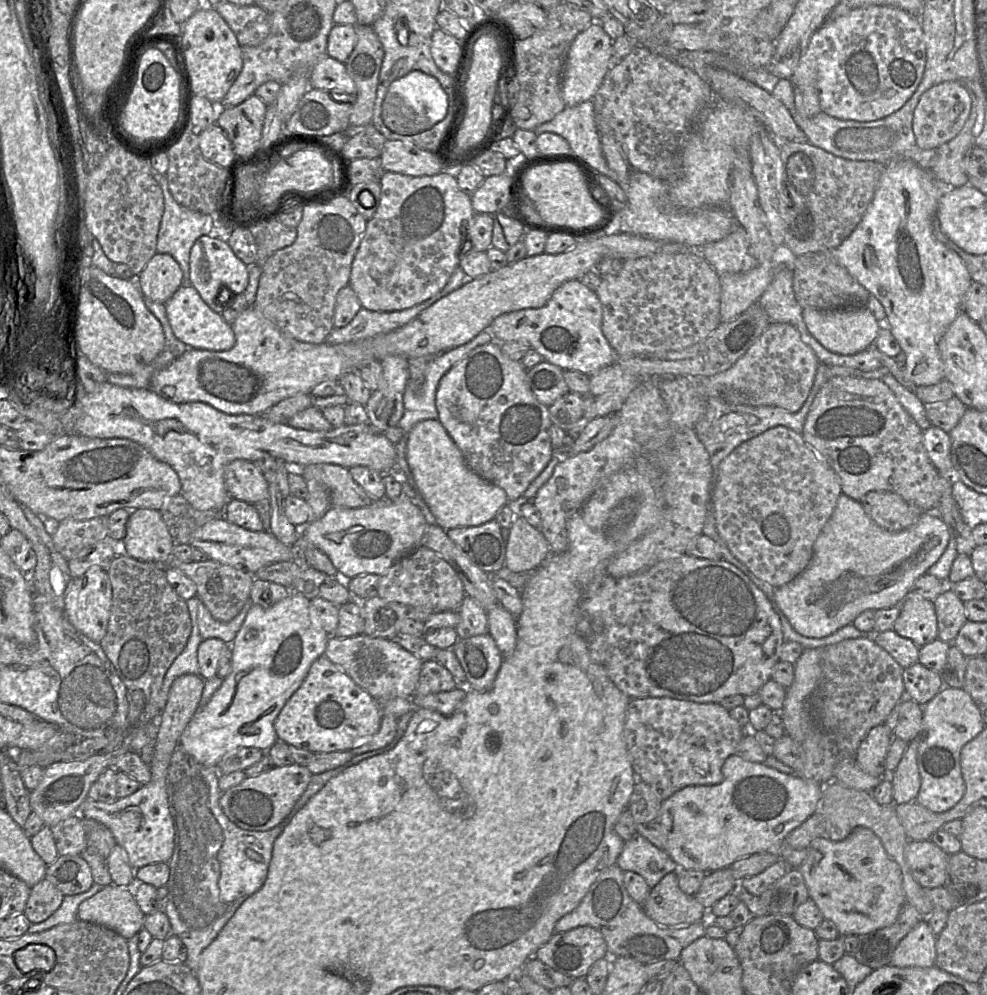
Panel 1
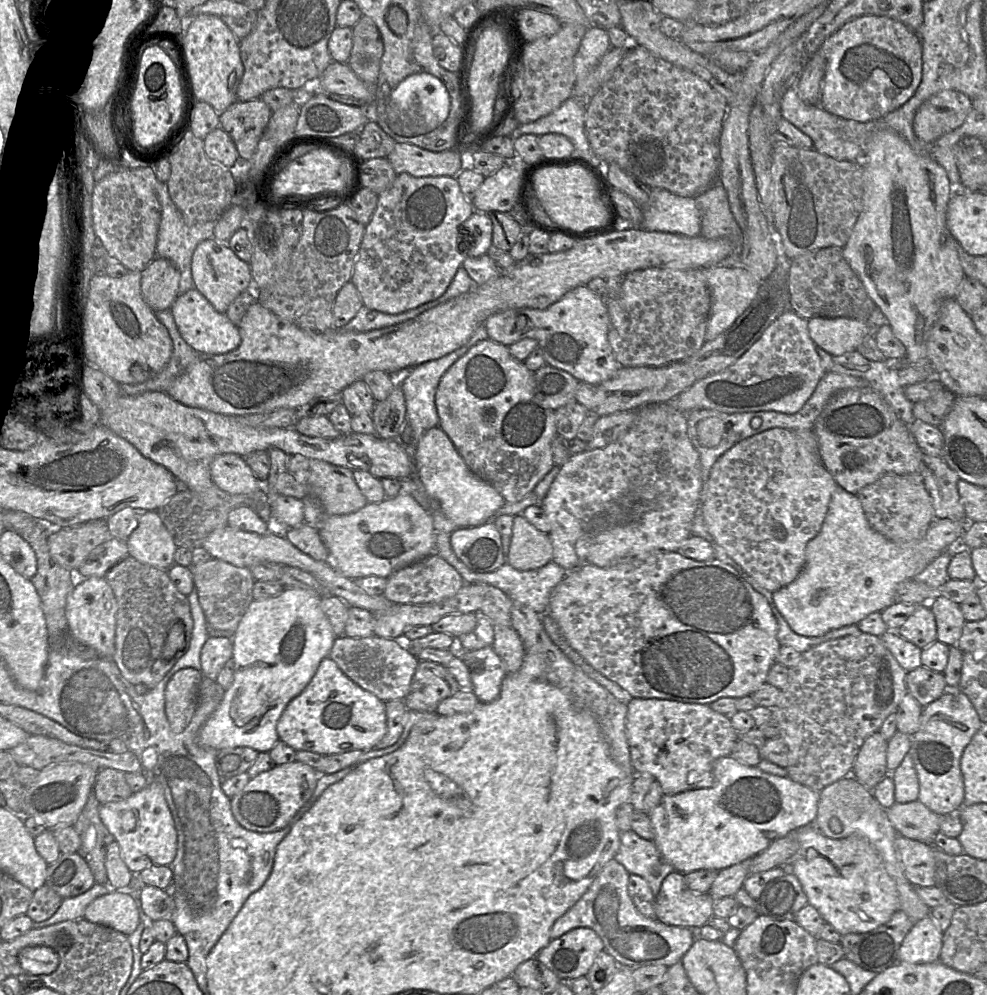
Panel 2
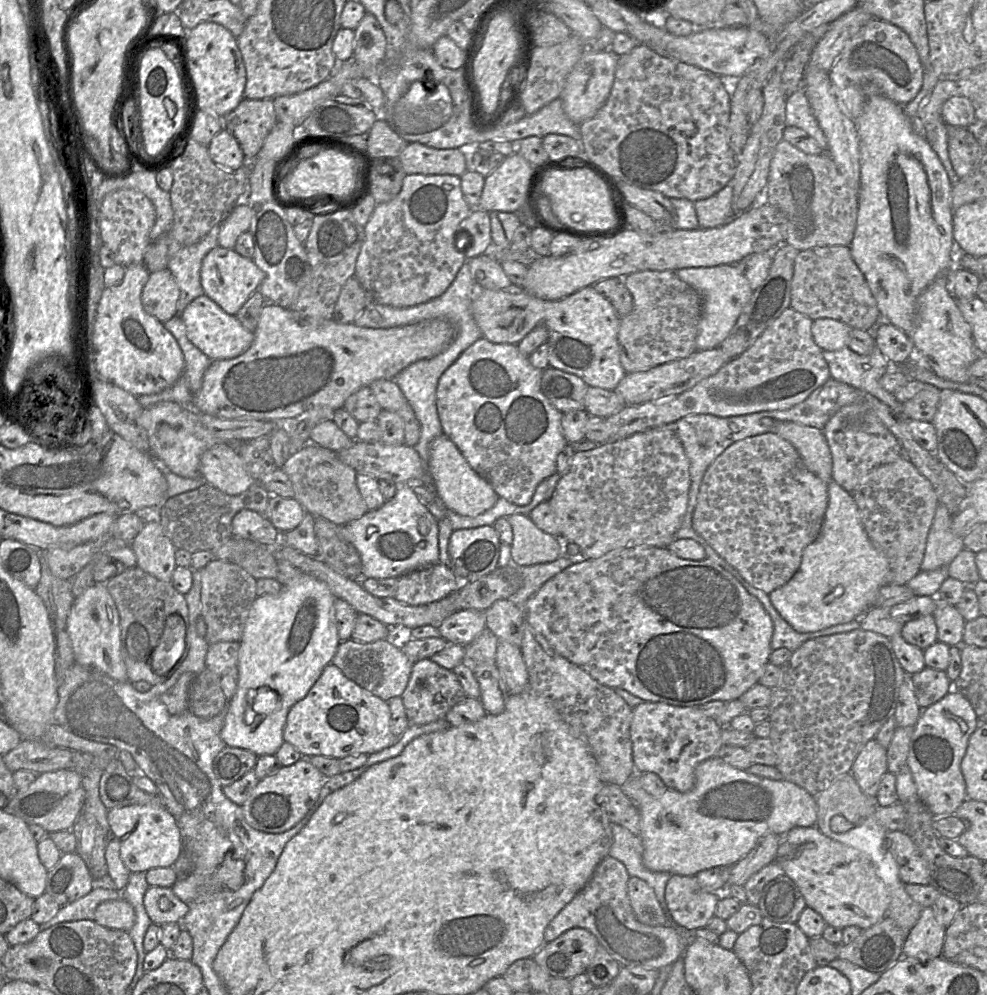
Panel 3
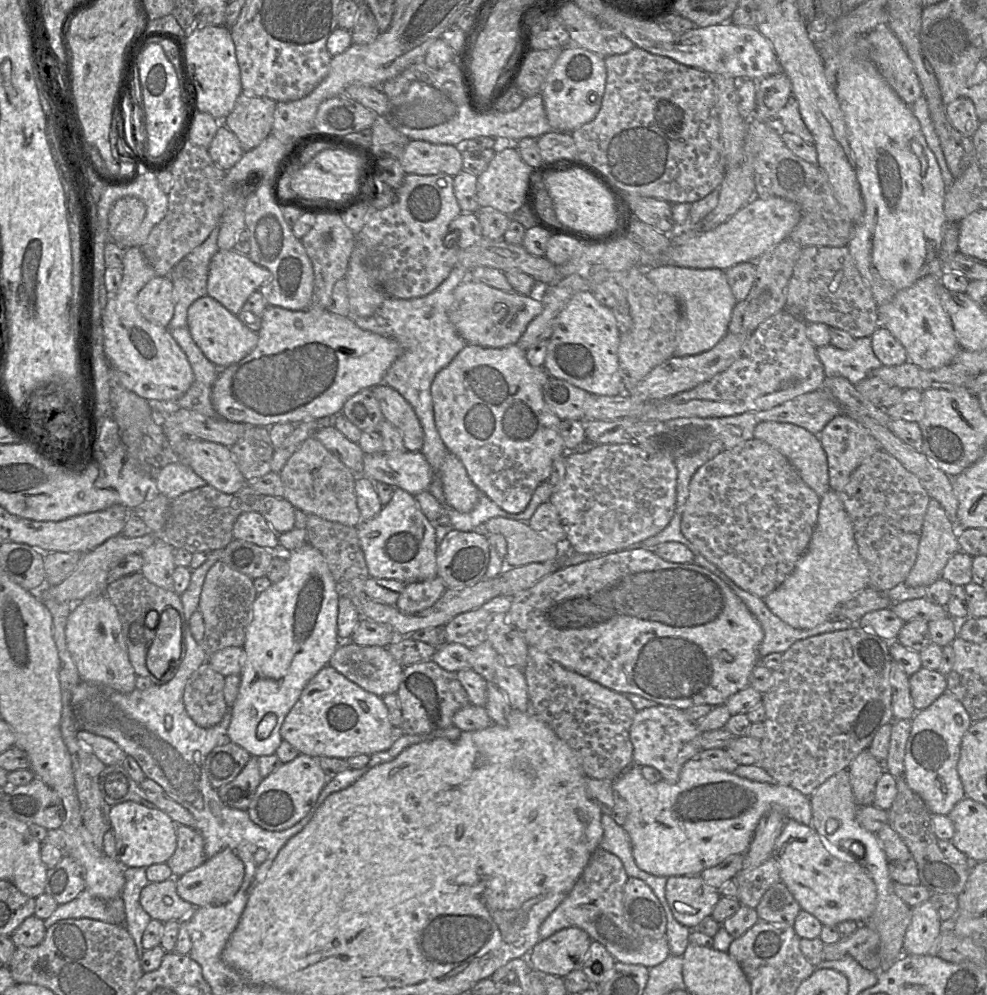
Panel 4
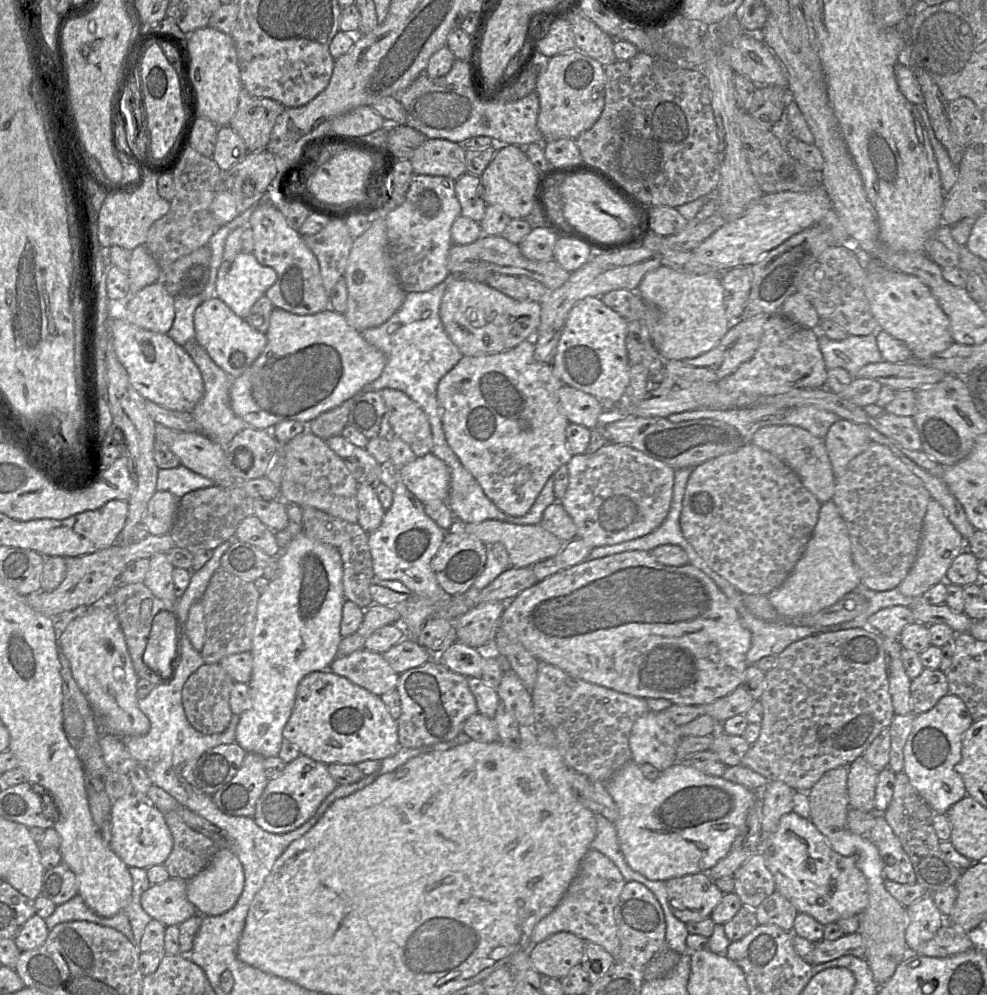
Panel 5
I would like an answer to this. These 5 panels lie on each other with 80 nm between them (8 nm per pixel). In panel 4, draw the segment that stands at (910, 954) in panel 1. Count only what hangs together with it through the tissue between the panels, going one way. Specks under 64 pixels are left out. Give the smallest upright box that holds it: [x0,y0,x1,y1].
[903,900,944,954]

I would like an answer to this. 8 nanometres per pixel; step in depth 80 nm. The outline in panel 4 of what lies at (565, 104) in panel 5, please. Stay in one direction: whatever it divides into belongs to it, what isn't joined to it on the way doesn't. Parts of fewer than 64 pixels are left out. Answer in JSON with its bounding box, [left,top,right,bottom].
[540,41,606,133]

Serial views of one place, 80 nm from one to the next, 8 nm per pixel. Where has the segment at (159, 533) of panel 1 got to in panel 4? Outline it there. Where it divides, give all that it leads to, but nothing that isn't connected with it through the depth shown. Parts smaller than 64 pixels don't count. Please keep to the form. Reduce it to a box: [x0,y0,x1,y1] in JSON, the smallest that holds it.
[141,535,174,590]

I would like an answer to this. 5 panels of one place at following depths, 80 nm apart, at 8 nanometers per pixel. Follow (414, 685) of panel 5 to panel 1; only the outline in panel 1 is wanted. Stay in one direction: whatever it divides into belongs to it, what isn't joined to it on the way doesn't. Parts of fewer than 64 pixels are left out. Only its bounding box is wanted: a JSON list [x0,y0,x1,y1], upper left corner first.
[414,660,458,695]

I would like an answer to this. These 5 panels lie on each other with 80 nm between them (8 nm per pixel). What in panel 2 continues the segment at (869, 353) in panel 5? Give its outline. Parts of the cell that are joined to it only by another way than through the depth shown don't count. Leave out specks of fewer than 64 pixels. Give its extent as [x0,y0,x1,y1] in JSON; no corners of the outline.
[816,346,916,426]

